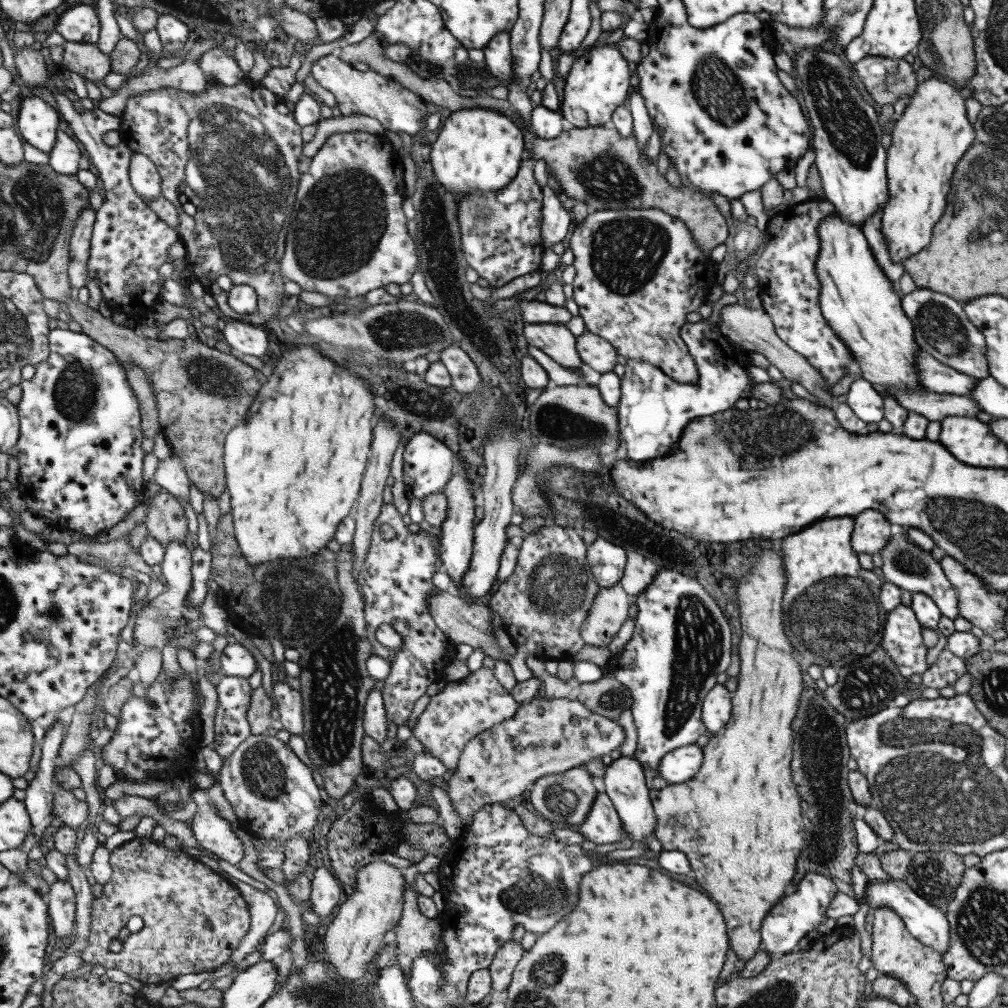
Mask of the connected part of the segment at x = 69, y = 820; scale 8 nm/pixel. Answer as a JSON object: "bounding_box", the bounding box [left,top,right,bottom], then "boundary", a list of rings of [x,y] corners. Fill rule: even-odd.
{"bounding_box":[52,788,89,829],"boundary":[[[58,788],[54,792],[52,816],[60,818],[63,826],[81,829],[89,818],[89,803],[79,800],[74,791]]]}

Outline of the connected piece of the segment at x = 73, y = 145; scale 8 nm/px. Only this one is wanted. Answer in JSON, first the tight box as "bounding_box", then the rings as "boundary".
{"bounding_box":[49,131,85,175],"boundary":[[[57,131],[57,146],[51,152],[49,164],[59,174],[75,175],[79,172],[79,162],[85,155],[77,140],[73,140],[67,132]]]}

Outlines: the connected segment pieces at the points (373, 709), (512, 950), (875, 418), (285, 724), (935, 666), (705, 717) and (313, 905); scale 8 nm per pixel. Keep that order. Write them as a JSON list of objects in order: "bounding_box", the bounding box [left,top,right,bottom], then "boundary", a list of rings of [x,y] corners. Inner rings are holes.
[{"bounding_box":[362,685,387,745],"boundary":[[[376,685],[367,693],[362,712],[364,734],[380,745],[385,740],[387,720],[382,694],[379,685]]]},{"bounding_box":[489,938,524,990],"boundary":[[[512,938],[505,941],[493,955],[489,967],[492,990],[505,990],[511,982],[511,974],[517,965],[517,961],[522,957],[524,950],[521,945]]]},{"bounding_box":[845,378,883,423],"boundary":[[[859,378],[853,380],[845,394],[845,404],[865,423],[879,422],[883,416],[882,398],[873,384]]]},{"bounding_box":[272,681,303,737],"boundary":[[[275,681],[272,685],[279,722],[282,729],[289,734],[296,734],[303,737],[303,694],[289,687],[283,681]]]},{"bounding_box":[920,647,965,689],"boundary":[[[943,647],[935,662],[920,674],[920,684],[929,688],[943,689],[950,686],[963,673],[965,673],[964,659],[953,656],[946,647]]]},{"bounding_box":[701,683,732,732],"boundary":[[[715,683],[703,697],[701,703],[701,722],[707,732],[717,732],[729,718],[732,692],[723,684]]]},{"bounding_box":[308,866,342,922],"boundary":[[[321,866],[313,871],[312,876],[311,893],[308,898],[310,910],[327,922],[336,909],[339,895],[342,894],[339,887],[342,886],[327,869]]]}]

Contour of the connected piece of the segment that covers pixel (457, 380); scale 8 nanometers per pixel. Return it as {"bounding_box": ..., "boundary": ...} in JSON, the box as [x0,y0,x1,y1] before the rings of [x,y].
{"bounding_box":[438,344,482,394],"boundary":[[[454,344],[438,351],[439,362],[443,364],[450,376],[450,385],[460,394],[475,392],[482,382],[475,364],[470,358]]]}

